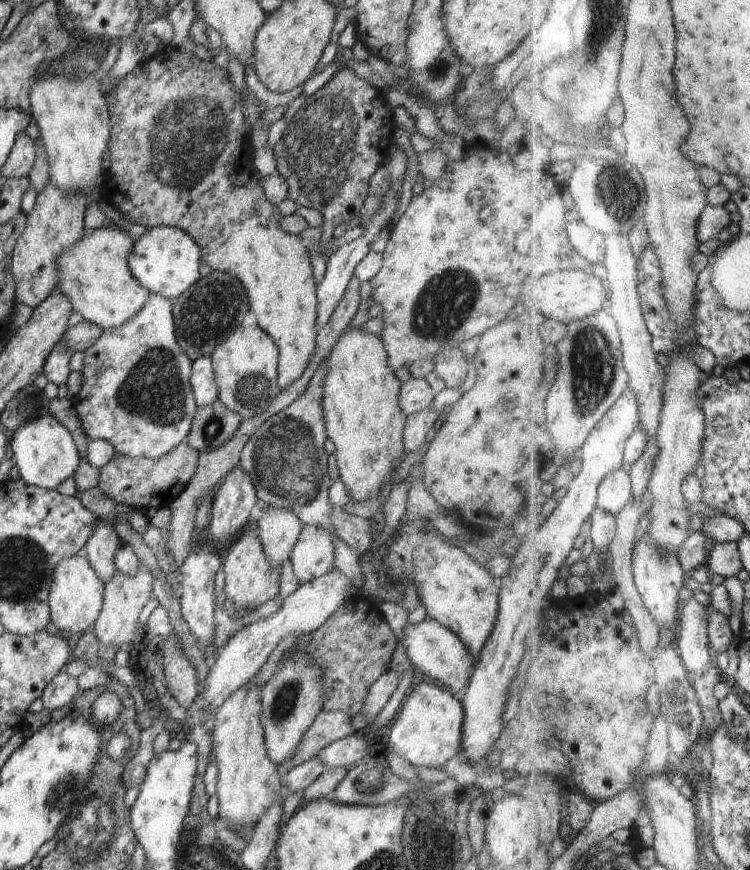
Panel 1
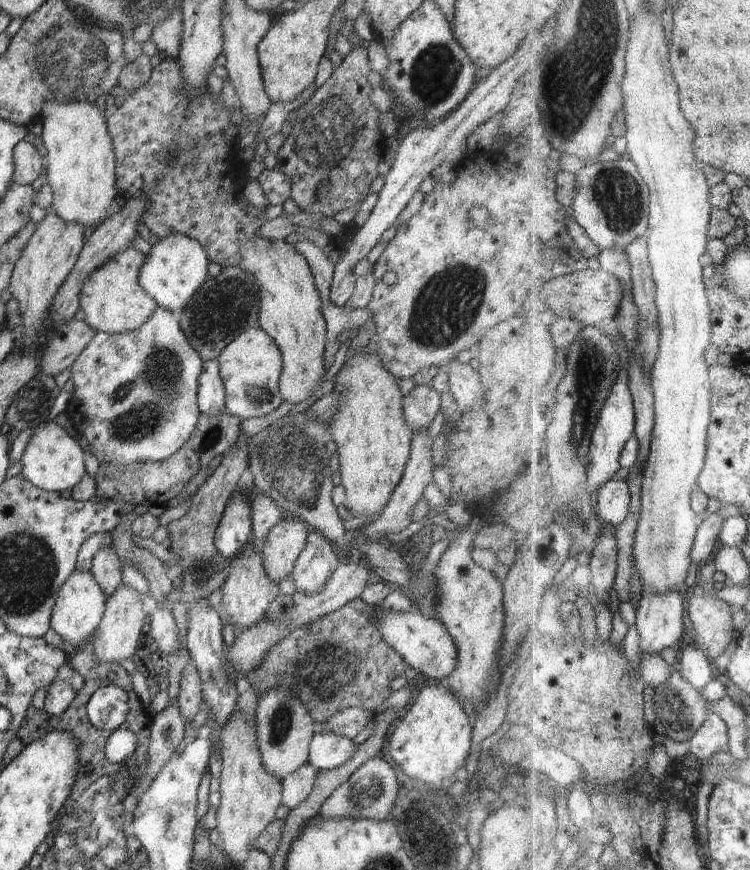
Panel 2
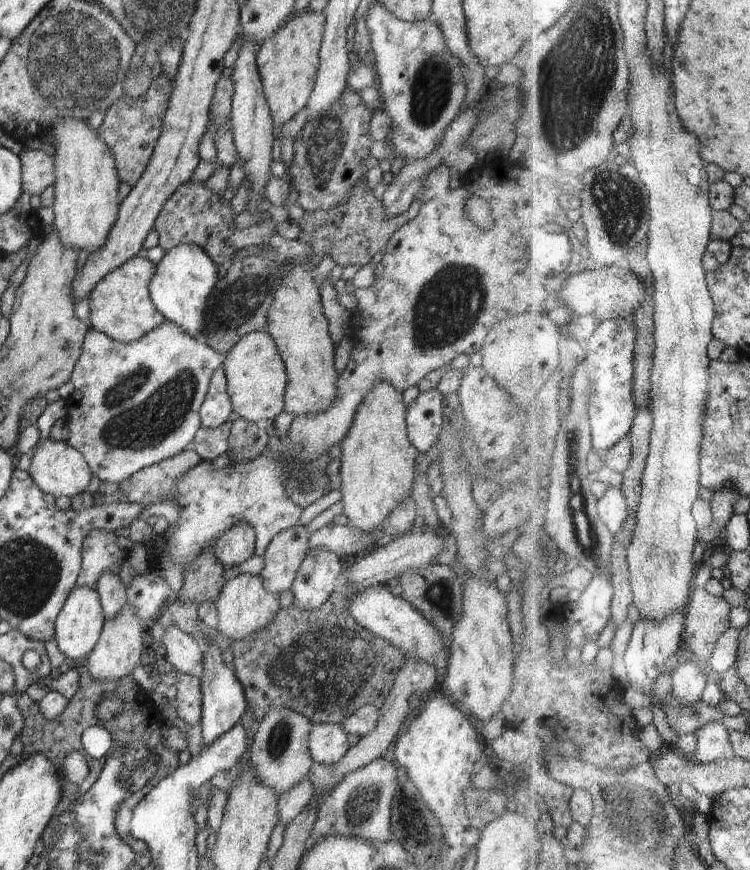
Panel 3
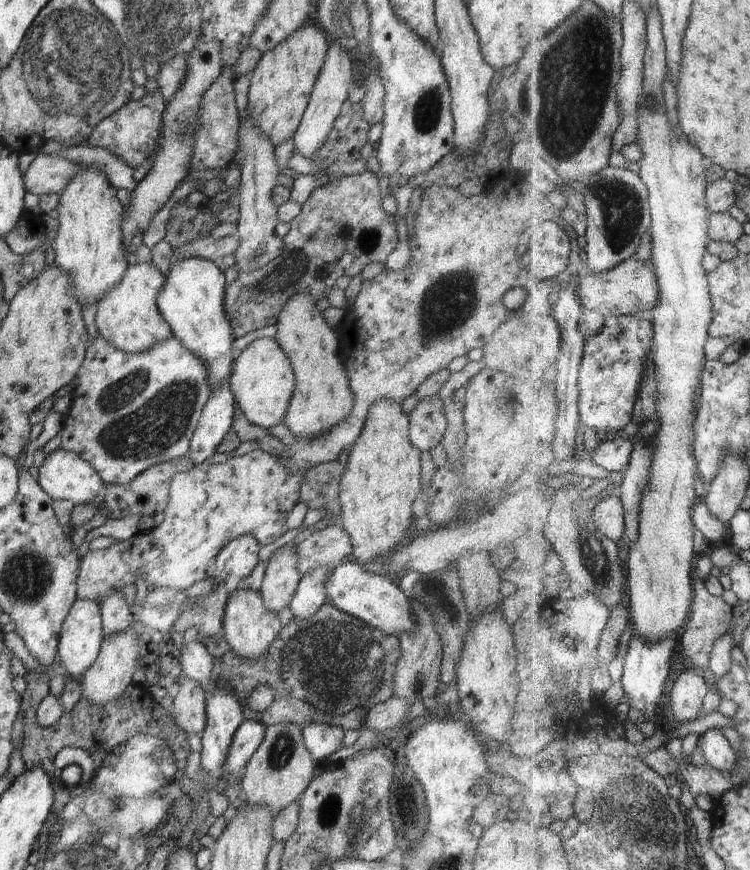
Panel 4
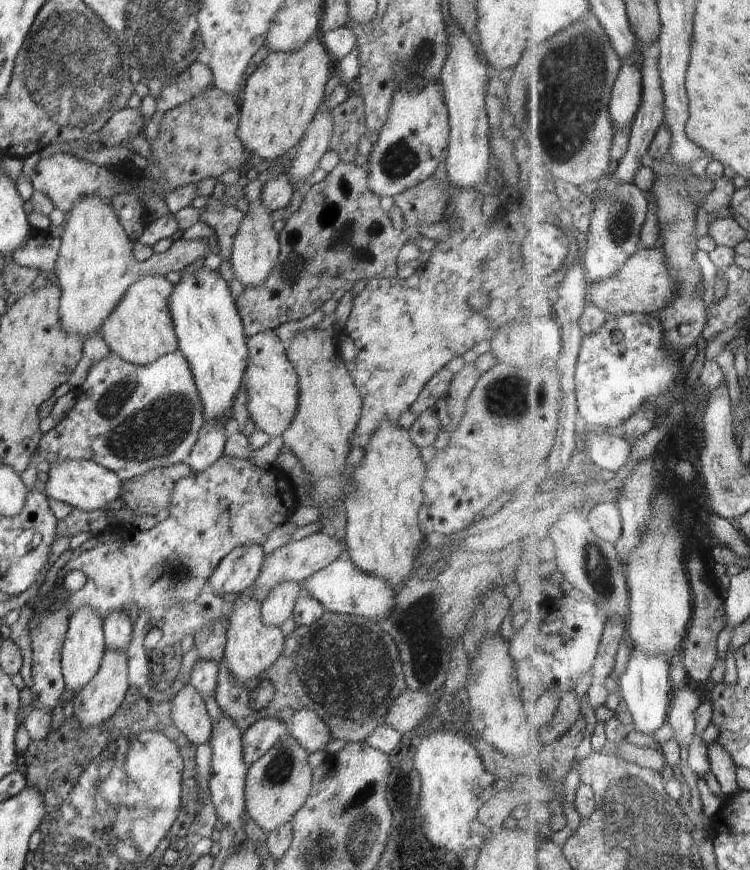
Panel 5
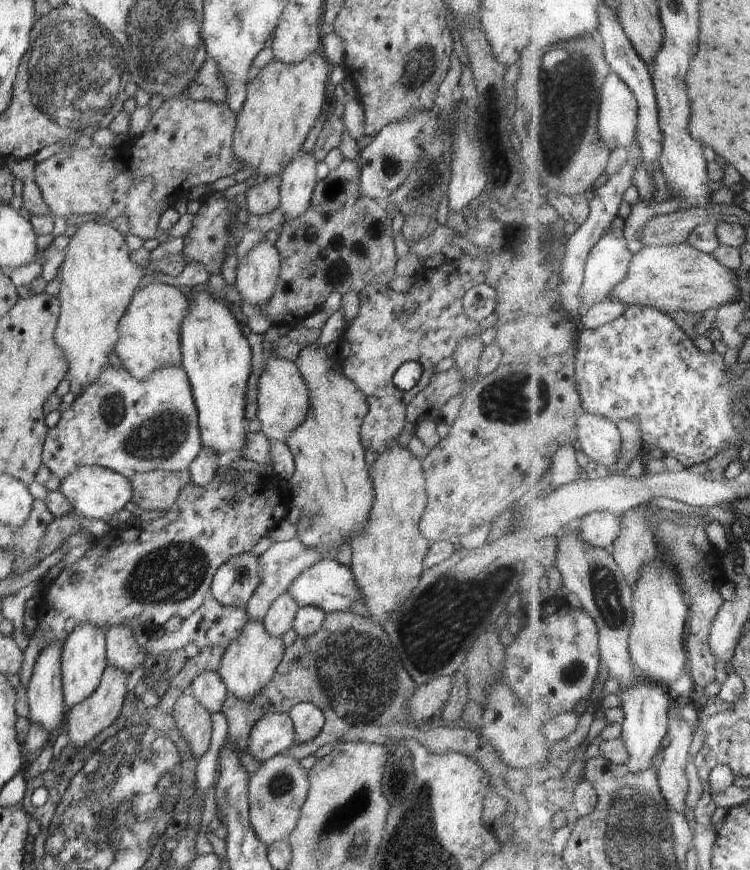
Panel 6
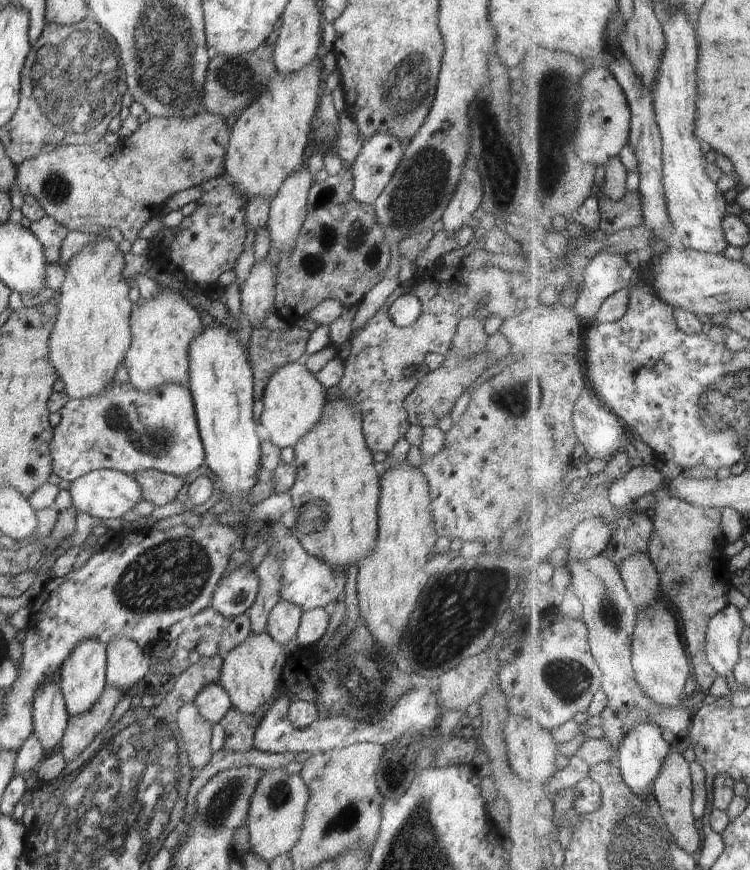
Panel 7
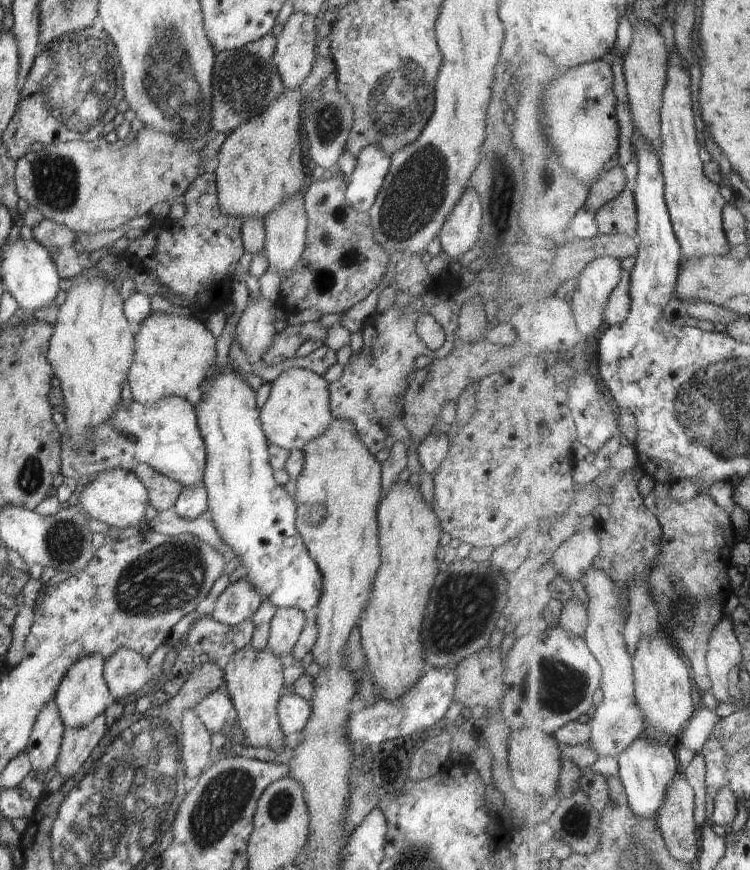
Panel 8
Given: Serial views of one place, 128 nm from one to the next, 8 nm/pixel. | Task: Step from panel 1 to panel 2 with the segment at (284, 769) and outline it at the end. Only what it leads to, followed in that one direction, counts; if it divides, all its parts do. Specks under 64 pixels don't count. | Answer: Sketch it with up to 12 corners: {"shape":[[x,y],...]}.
{"shape":[[364,708],[336,712],[318,729],[353,739],[375,720]]}

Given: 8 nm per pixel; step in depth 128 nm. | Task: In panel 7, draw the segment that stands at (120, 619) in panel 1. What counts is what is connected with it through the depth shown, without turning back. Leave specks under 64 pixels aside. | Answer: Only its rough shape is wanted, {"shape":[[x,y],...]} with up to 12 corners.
{"shape":[[106,683],[90,710],[69,716],[60,750],[67,764],[106,728],[124,697]]}

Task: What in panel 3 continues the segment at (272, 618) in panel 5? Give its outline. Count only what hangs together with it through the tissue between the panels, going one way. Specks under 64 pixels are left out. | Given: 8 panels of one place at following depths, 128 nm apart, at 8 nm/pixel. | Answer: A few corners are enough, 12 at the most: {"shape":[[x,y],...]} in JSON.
{"shape":[[300,524],[280,531],[264,553],[262,582],[291,590],[309,551]]}

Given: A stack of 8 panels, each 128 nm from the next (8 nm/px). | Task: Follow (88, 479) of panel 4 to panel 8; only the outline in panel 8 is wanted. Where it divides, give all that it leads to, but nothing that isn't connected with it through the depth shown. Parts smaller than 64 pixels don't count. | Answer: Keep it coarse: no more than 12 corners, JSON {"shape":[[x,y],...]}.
{"shape":[[112,469],[84,487],[79,504],[119,530],[149,504],[133,471]]}

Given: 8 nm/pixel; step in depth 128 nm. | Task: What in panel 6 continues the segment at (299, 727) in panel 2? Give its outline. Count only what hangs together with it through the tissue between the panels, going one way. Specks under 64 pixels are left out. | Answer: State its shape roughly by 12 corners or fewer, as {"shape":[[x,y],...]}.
{"shape":[[284,749],[248,776],[249,821],[266,846],[288,840],[309,791]]}

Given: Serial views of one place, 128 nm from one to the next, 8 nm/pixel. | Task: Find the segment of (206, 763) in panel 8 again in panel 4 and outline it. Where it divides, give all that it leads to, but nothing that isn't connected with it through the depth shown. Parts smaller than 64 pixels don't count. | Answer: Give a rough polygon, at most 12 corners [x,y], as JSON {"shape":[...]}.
{"shape":[[182,675],[171,716],[198,734],[206,726],[205,686]]}

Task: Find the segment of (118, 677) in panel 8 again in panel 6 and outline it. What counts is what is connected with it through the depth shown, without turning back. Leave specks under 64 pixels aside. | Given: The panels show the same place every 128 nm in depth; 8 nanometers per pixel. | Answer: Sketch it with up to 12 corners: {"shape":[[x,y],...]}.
{"shape":[[131,628],[105,632],[107,662],[126,674],[142,662]]}

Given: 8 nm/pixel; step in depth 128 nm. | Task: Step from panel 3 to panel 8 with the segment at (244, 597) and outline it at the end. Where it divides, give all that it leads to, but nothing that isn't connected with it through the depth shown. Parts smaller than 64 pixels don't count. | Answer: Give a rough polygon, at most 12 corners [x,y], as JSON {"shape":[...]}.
{"shape":[[252,644],[224,666],[246,743],[282,752],[286,662]]}

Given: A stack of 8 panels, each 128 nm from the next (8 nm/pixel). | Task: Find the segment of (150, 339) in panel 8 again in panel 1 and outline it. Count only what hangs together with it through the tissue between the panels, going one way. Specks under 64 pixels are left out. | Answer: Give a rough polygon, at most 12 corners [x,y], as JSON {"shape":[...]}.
{"shape":[[87,231],[58,256],[56,289],[84,323],[118,328],[151,293],[133,241]]}

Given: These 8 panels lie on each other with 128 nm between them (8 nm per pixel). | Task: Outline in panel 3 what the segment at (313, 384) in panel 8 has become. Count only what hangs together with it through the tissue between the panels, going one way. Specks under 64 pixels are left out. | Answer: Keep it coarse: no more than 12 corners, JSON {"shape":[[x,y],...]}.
{"shape":[[246,333],[222,368],[234,415],[272,423],[287,374],[276,343]]}

